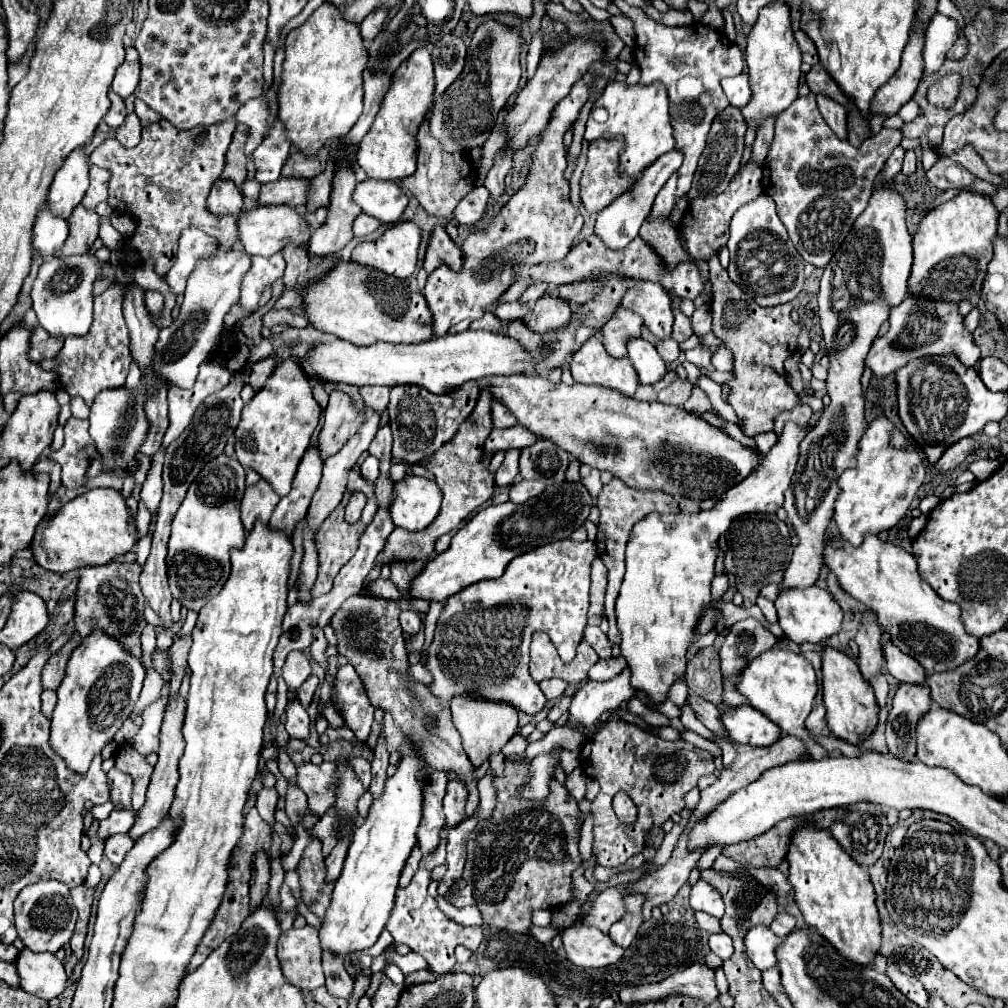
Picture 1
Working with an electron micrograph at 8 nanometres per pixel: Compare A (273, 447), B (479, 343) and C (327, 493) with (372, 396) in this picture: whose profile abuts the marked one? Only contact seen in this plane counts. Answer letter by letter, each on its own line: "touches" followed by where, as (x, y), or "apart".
A: apart
B: touches (375, 385)
C: touches (373, 410)

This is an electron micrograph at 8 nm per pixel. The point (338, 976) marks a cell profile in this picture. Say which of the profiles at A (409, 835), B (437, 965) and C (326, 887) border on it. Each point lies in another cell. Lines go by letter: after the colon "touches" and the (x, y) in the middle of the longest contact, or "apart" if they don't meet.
A: touches (334, 953)
B: apart
C: apart

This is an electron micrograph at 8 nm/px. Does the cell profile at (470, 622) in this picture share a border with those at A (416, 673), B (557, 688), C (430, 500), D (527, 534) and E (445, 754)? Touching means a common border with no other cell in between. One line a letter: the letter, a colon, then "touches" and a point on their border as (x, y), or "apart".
A: touches (428, 672)
B: touches (542, 692)
C: apart
D: touches (505, 568)
E: touches (435, 698)

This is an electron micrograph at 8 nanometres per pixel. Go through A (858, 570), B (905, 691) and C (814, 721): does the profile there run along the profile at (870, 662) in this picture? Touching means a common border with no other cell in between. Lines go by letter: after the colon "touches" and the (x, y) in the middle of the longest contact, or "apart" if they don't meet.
A: touches (875, 616)
B: apart
C: apart

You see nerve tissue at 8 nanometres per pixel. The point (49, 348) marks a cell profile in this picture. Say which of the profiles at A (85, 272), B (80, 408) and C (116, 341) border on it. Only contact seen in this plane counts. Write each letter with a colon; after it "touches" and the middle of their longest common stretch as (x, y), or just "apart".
A: touches (49, 334)
B: apart
C: touches (60, 349)

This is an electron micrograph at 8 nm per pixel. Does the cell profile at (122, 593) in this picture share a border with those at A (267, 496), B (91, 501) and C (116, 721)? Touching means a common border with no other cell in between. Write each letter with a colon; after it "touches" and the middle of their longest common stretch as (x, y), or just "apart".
A: apart
B: touches (98, 565)
C: touches (113, 635)

